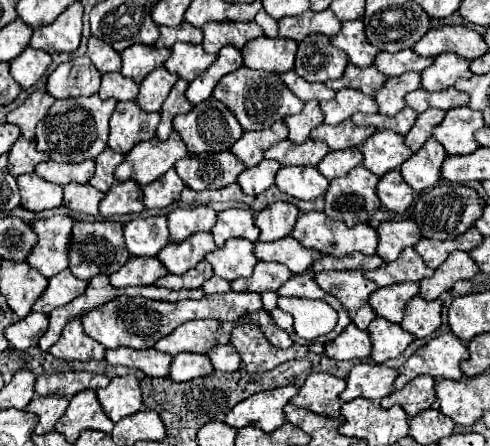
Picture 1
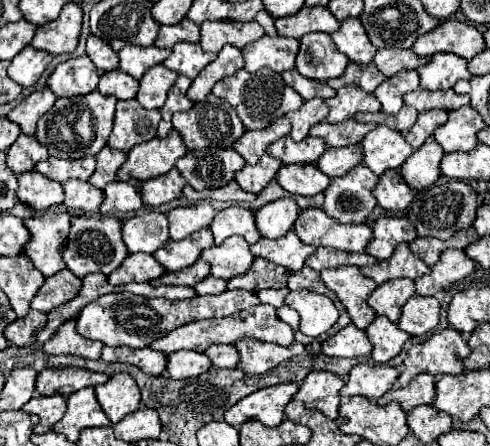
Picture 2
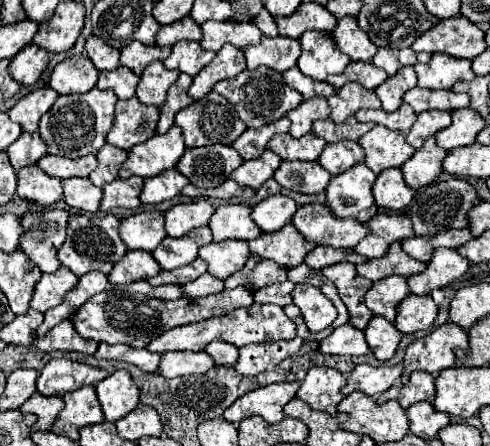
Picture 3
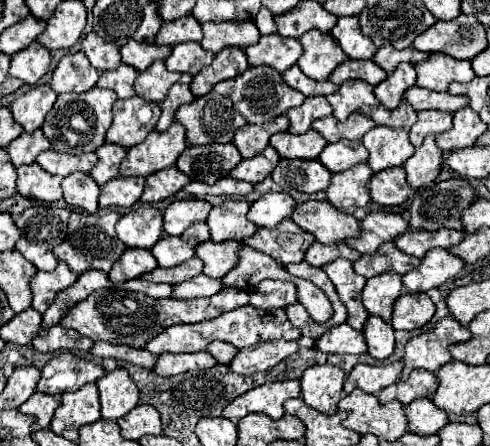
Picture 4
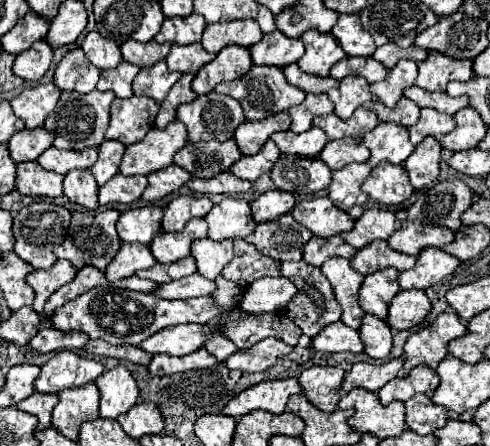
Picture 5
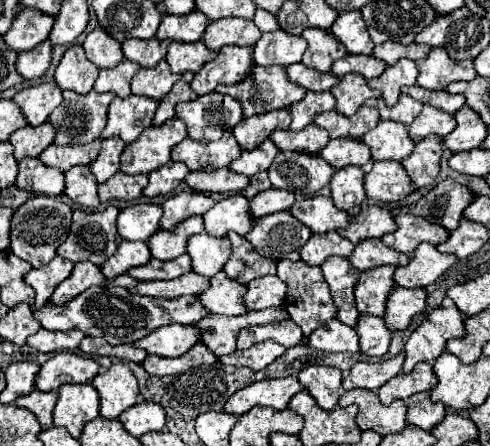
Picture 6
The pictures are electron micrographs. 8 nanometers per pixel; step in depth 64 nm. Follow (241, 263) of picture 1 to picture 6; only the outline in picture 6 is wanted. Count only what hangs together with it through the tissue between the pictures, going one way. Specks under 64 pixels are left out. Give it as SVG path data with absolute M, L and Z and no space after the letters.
M202 232L188 240L186 252L192 258L192 272L202 276L214 276L224 268L228 260L230 244L228 238L214 238Z

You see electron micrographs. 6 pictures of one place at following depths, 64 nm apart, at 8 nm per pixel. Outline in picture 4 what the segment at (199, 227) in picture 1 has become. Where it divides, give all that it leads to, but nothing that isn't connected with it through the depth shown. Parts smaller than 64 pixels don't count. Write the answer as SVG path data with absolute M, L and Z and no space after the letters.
M176 200L164 210L164 232L180 236L192 222L206 220L212 210L206 200Z

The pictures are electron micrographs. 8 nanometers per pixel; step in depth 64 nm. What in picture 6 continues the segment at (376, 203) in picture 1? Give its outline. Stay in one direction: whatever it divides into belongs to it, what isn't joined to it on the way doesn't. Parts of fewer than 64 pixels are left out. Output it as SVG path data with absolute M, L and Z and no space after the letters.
M344 166L332 174L330 180L332 200L341 210L348 211L366 198L364 194L364 172L360 166Z

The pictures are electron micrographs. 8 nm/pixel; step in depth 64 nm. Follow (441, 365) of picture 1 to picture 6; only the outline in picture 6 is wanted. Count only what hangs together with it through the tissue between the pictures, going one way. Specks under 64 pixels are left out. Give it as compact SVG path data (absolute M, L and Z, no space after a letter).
M456 306L434 308L422 324L410 334L404 346L404 374L412 372L418 362L434 364L436 358L444 352L448 338L464 336L464 316L460 322L460 310Z

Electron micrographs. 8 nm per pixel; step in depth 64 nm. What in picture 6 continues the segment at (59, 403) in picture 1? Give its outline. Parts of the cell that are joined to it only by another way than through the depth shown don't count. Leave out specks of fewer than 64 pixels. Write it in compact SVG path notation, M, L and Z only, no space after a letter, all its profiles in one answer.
M34 390L32 394L26 394L26 396L20 396L16 400L16 406L20 408L28 408L40 422L42 428L48 428L52 426L52 412L54 412L54 404L56 404L56 392L40 392L40 390Z

